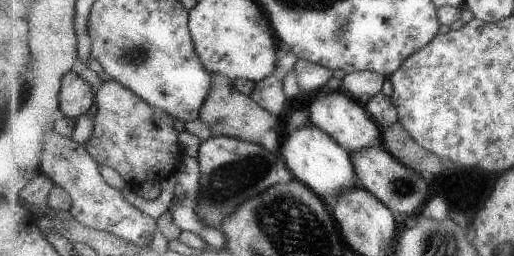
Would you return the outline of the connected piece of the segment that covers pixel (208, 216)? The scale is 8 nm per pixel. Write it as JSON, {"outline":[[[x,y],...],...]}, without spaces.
{"outline":[[[214,135],[206,139],[199,150],[202,180],[200,180],[200,196],[198,196],[198,204],[195,204],[195,210],[200,220],[206,226],[220,228],[232,214],[236,214],[236,210],[244,202],[262,194],[266,188],[282,182],[283,176],[276,172],[278,164],[274,164],[272,160],[274,156],[280,154],[280,151],[274,154],[260,144],[246,142],[240,138]]]}

